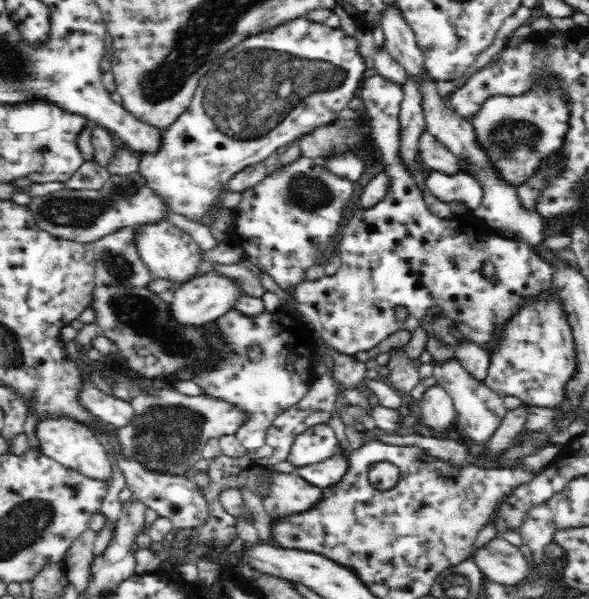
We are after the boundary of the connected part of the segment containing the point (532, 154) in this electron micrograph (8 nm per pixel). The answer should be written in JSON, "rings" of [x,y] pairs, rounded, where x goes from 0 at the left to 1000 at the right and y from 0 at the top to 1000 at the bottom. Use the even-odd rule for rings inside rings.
{"rings":[[[915,120],[902,129],[900,145],[879,159],[830,159],[812,185],[800,189],[796,204],[805,214],[805,234],[820,250],[832,284],[869,312],[890,309],[920,277],[954,254],[966,219],[968,169],[954,139],[939,120]]]}

